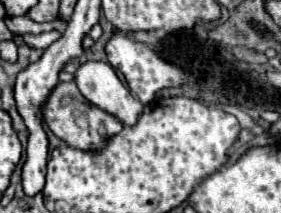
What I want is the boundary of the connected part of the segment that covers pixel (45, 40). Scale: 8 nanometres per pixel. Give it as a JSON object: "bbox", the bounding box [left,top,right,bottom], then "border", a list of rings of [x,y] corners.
{"bbox":[22,30,60,48],"border":[[[52,30],[52,32],[44,32],[44,34],[24,34],[22,36],[22,44],[30,46],[30,48],[48,48],[52,42],[56,42],[56,38],[60,38],[60,32],[58,30]]]}

